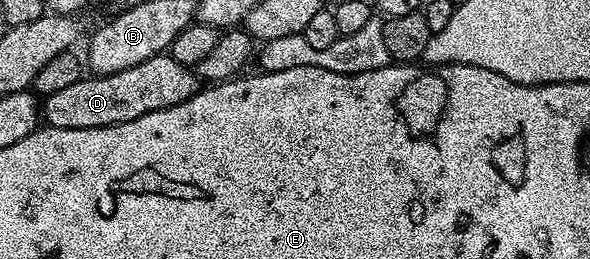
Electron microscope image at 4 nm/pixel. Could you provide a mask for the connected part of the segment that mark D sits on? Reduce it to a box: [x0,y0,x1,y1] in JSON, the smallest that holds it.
[41,54,201,130]

